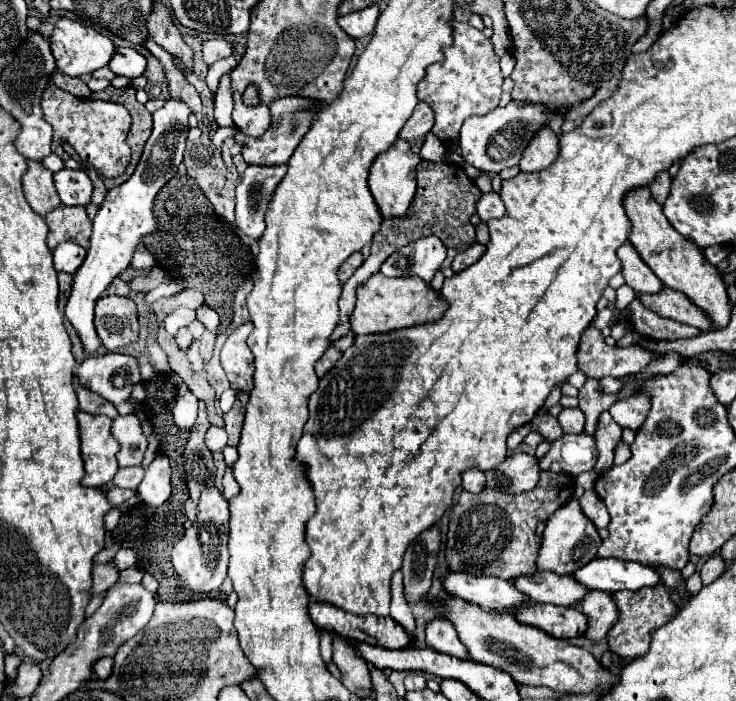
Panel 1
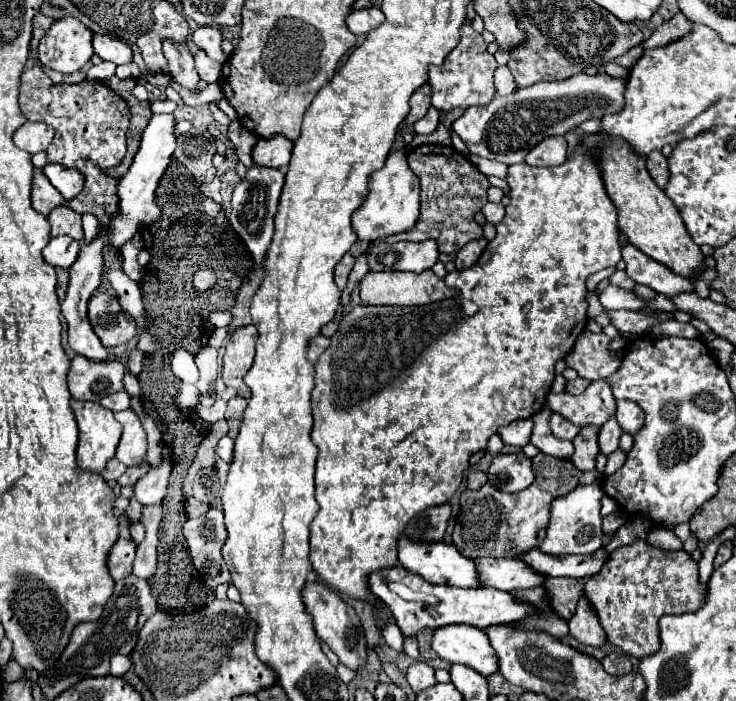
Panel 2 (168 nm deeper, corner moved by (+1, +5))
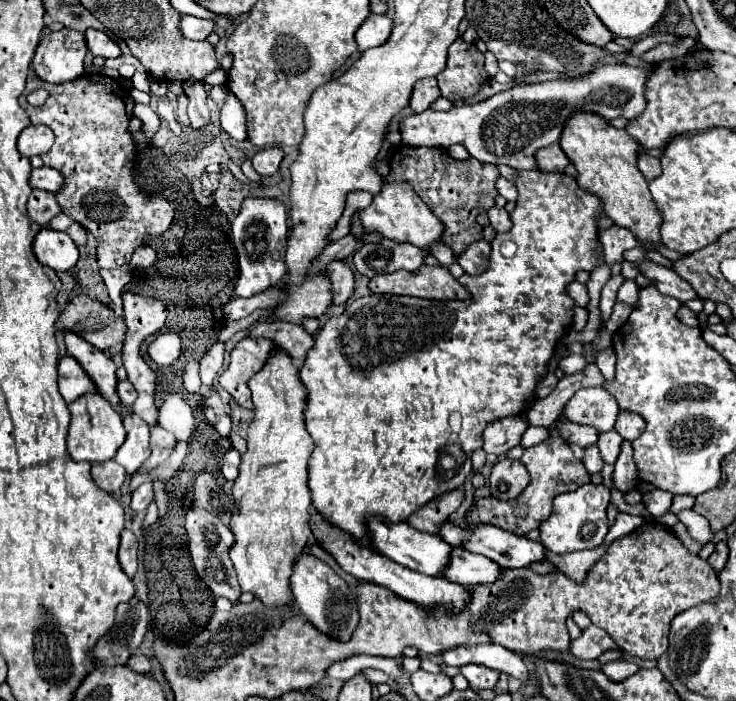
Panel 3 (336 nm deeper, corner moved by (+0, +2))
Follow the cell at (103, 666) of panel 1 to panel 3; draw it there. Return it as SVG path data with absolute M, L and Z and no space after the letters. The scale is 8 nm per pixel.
M133 655L127 665L139 673L149 673L151 671L151 657L149 655Z

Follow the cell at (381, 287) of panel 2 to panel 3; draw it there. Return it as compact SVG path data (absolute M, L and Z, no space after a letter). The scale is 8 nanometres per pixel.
M421 265L413 271L395 271L379 273L371 279L369 289L373 293L395 293L395 295L413 295L427 299L467 299L469 293L463 285L449 273L447 267Z

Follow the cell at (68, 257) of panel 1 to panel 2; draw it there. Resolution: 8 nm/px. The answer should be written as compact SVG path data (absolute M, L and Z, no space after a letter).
M56 236L42 250L42 256L52 266L70 268L74 264L74 260L78 258L78 252L80 252L80 242L76 242L70 236Z

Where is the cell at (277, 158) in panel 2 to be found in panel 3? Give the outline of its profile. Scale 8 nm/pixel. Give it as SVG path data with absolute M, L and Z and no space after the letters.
M269 147L269 149L261 149L253 155L251 163L253 163L253 169L267 177L267 175L273 175L277 169L279 169L279 163L283 159L283 151L279 147Z

